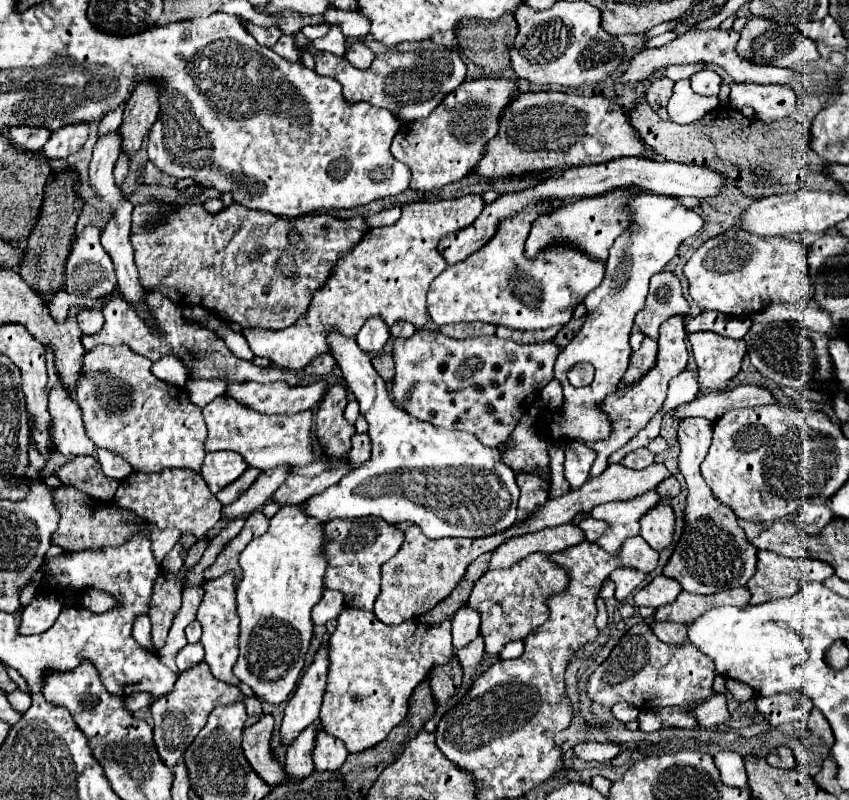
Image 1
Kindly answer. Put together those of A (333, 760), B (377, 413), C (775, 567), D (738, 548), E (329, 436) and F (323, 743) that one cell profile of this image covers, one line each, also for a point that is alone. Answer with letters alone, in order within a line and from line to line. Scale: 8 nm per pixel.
A F
B
C
D
E

